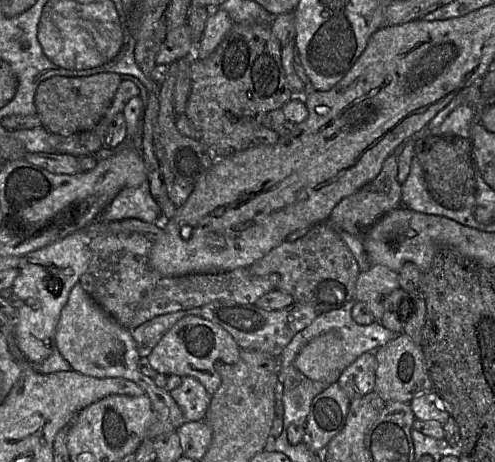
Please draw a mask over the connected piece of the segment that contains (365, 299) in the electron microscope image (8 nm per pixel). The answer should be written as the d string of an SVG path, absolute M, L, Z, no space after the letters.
M372 264L369 270L359 274L354 300L365 303L374 319L380 321L386 312L385 299L398 287L398 272L383 265Z

